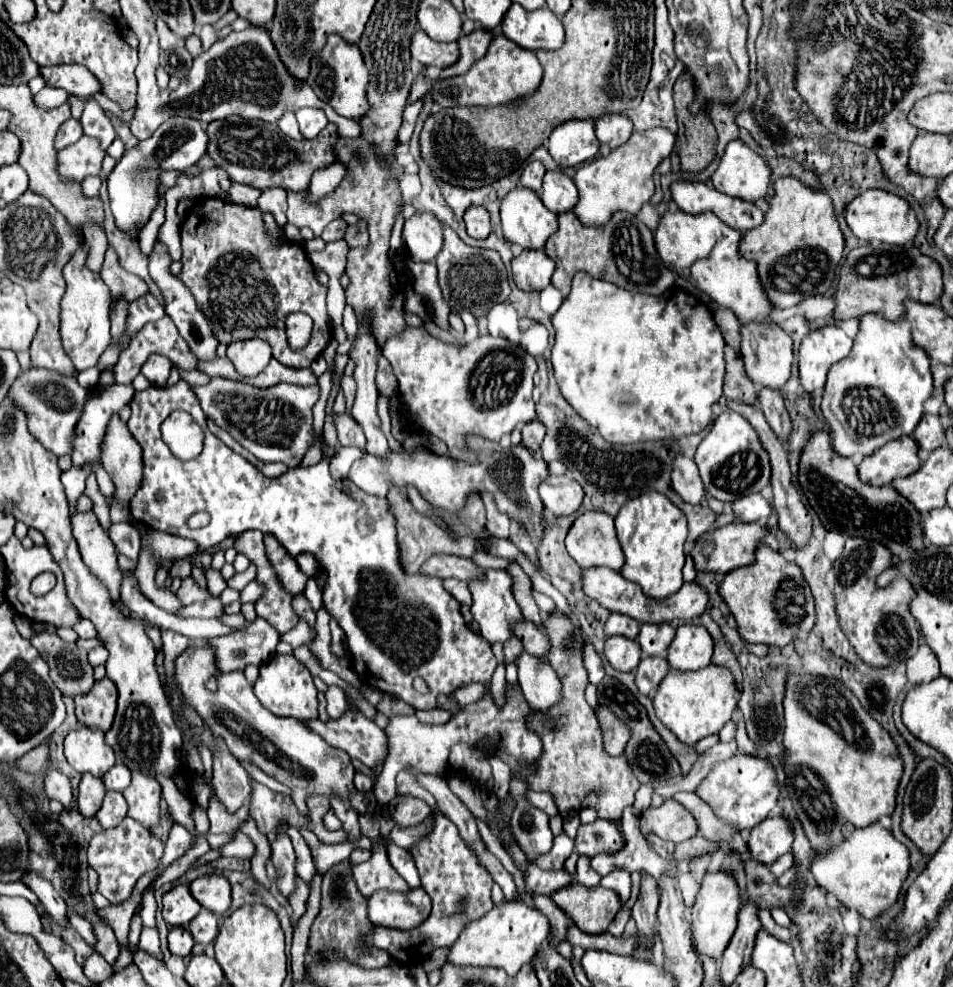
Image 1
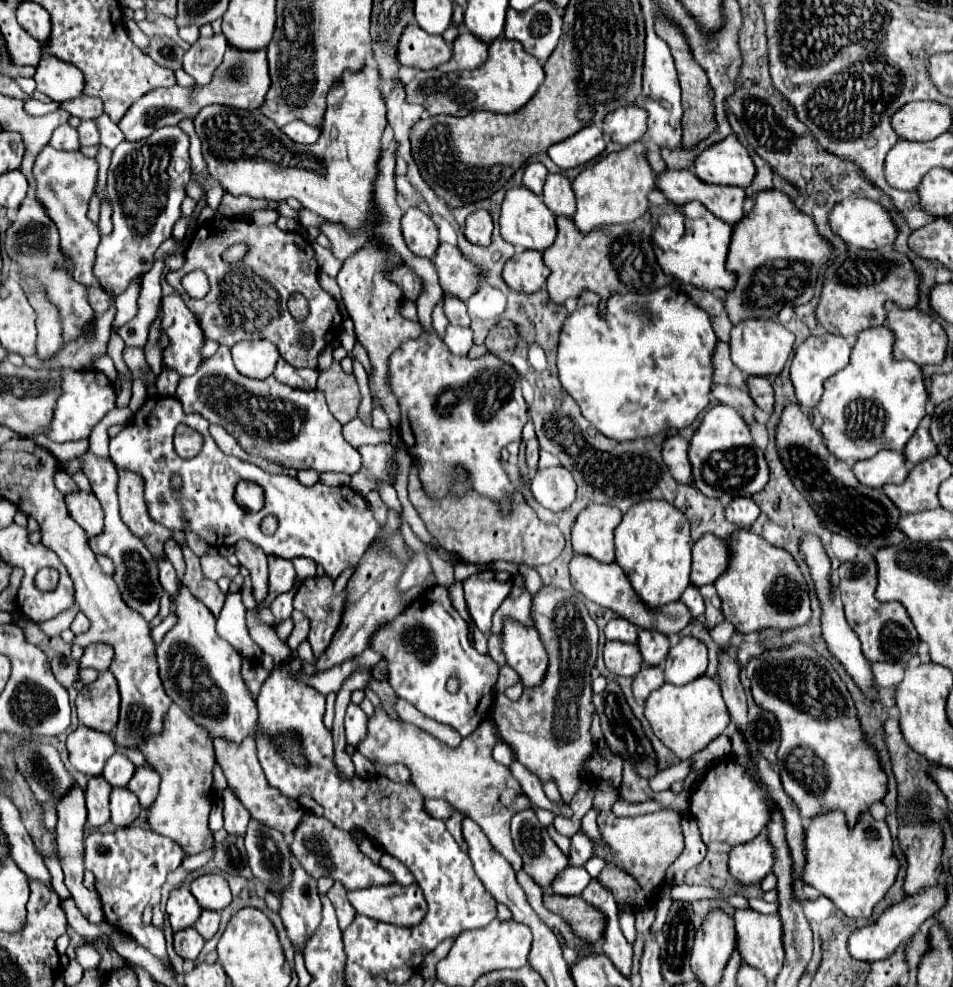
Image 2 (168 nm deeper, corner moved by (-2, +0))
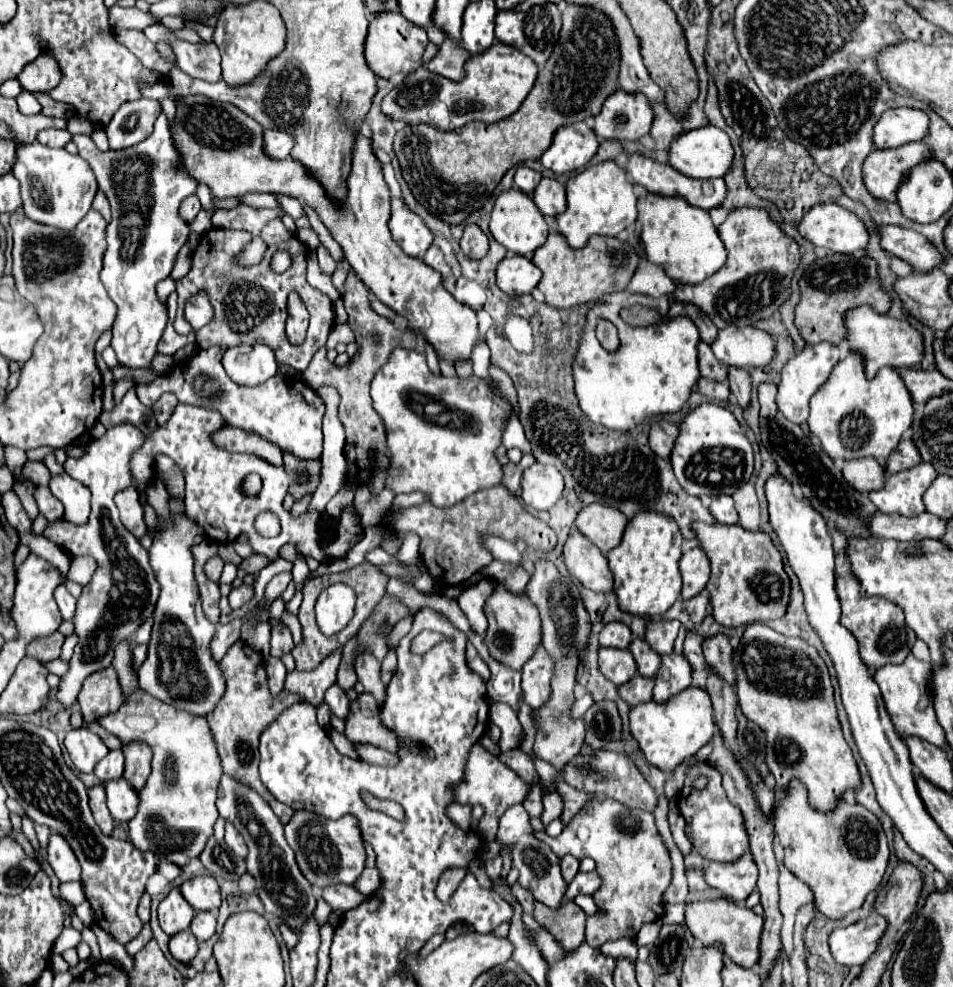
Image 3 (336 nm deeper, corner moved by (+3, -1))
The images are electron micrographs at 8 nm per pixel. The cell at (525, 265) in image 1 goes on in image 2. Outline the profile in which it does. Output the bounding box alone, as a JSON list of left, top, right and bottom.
[501,251,549,293]

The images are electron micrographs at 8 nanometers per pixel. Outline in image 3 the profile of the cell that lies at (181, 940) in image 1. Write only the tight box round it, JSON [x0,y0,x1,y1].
[168,930,198,964]

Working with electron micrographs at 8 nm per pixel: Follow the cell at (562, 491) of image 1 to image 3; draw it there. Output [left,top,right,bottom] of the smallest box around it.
[522,462,564,510]

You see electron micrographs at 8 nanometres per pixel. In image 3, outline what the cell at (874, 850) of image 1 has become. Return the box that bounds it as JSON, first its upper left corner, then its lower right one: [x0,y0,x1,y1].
[774,782,890,920]

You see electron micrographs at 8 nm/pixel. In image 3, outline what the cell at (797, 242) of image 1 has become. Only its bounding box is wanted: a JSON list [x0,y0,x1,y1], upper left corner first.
[674,208,800,328]

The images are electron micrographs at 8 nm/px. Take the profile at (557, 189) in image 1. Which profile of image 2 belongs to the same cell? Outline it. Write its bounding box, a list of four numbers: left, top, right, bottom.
[543,175,575,217]

